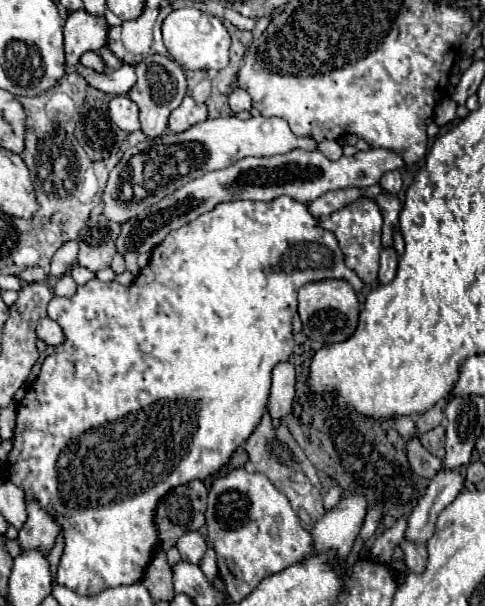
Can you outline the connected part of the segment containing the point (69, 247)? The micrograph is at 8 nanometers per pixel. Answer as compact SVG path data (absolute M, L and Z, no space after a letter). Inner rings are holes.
M68 240L64 242L56 254L52 256L52 264L50 264L50 276L52 278L60 278L62 274L66 274L70 270L70 266L74 264L78 254L78 242L76 240Z

